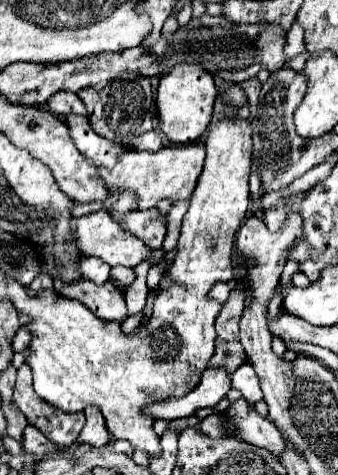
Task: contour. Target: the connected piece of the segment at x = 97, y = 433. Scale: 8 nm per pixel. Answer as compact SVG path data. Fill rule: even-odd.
M86 406L84 414L86 414L86 424L80 432L80 442L90 444L94 448L106 446L110 442L110 434L106 430L106 422L104 422L102 414L94 406Z

